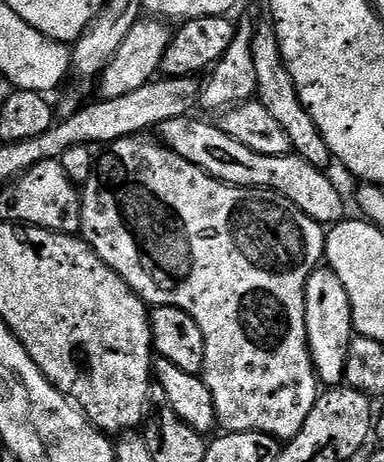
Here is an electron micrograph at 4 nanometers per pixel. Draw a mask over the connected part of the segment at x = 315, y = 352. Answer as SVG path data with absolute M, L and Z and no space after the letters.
M318 266L306 282L304 301L306 302L308 349L312 355L316 379L324 386L343 385L346 350L350 350L350 342L354 335L350 294L346 294L346 286L342 286L342 278L338 278L338 274L334 274L332 268Z

